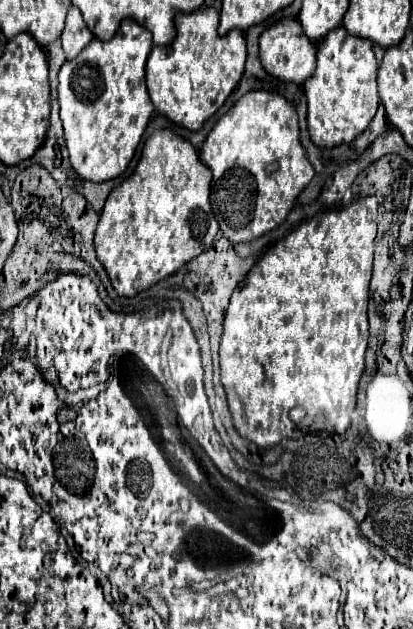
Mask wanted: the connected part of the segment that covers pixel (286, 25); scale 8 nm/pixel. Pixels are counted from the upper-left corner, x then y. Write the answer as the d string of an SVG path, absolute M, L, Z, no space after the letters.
M282 19L268 27L260 35L260 61L262 67L266 69L268 75L282 79L282 81L292 81L292 83L304 83L306 77L310 77L316 69L314 61L316 47L314 43L304 35L302 25L296 19Z

